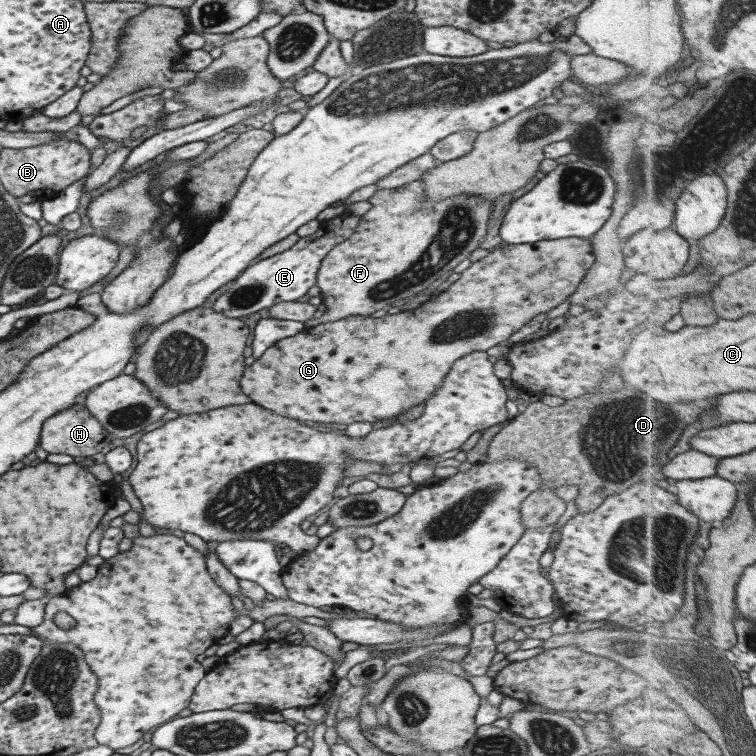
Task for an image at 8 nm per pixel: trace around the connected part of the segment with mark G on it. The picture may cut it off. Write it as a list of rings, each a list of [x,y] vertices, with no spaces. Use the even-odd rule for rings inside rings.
[[[557,238],[556,240],[543,240],[525,245],[506,245],[501,248],[491,249],[484,257],[477,261],[465,263],[459,268],[459,278],[444,291],[431,296],[418,307],[409,311],[401,311],[397,314],[386,314],[379,318],[371,318],[369,315],[353,315],[345,318],[335,319],[335,321],[327,321],[317,326],[304,328],[301,332],[293,336],[282,338],[265,349],[265,352],[256,358],[251,365],[243,369],[240,378],[241,392],[248,396],[251,403],[260,405],[270,410],[276,415],[290,418],[296,421],[311,420],[311,422],[323,422],[323,424],[353,424],[353,422],[377,422],[377,420],[393,420],[395,416],[403,414],[405,409],[411,406],[422,404],[433,396],[433,392],[441,386],[443,378],[453,362],[458,358],[472,353],[473,351],[485,351],[491,346],[507,340],[513,332],[519,330],[523,324],[529,322],[533,316],[547,312],[551,308],[555,308],[557,304],[569,297],[573,293],[579,281],[583,279],[583,275],[589,270],[591,263],[595,260],[593,251],[590,246],[590,239],[587,238]]]

